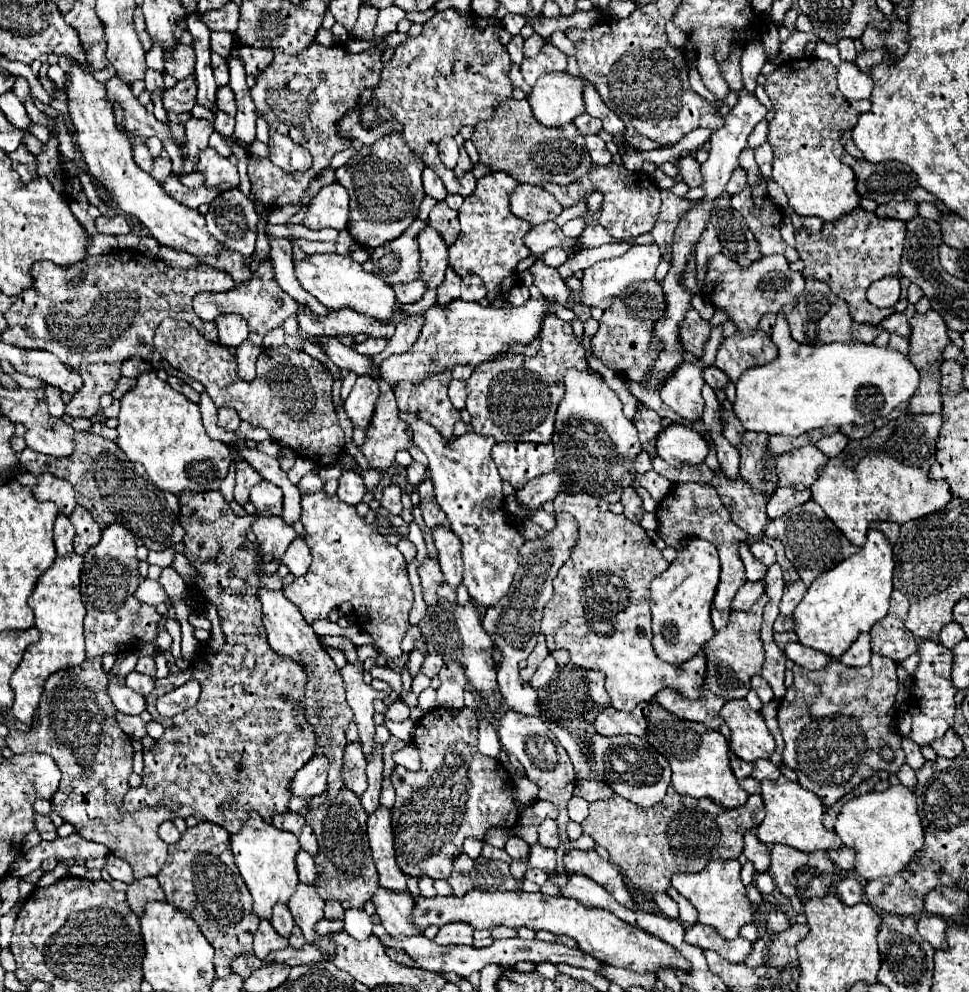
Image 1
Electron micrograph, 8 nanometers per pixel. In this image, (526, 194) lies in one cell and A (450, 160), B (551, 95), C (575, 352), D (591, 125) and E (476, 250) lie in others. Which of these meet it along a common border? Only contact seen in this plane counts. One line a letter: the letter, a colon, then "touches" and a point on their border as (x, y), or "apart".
A: apart
B: apart
C: apart
D: apart
E: touches (511, 209)

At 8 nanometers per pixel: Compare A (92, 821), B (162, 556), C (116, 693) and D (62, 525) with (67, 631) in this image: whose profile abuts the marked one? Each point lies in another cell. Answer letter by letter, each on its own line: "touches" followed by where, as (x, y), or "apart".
A: touches (45, 681)
B: apart
C: apart
D: touches (64, 555)

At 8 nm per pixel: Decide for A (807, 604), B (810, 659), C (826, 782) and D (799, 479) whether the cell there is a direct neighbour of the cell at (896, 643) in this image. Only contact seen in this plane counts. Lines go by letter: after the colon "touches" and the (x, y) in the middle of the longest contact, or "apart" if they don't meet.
A: touches (885, 615)
B: apart
C: touches (885, 656)
D: apart

